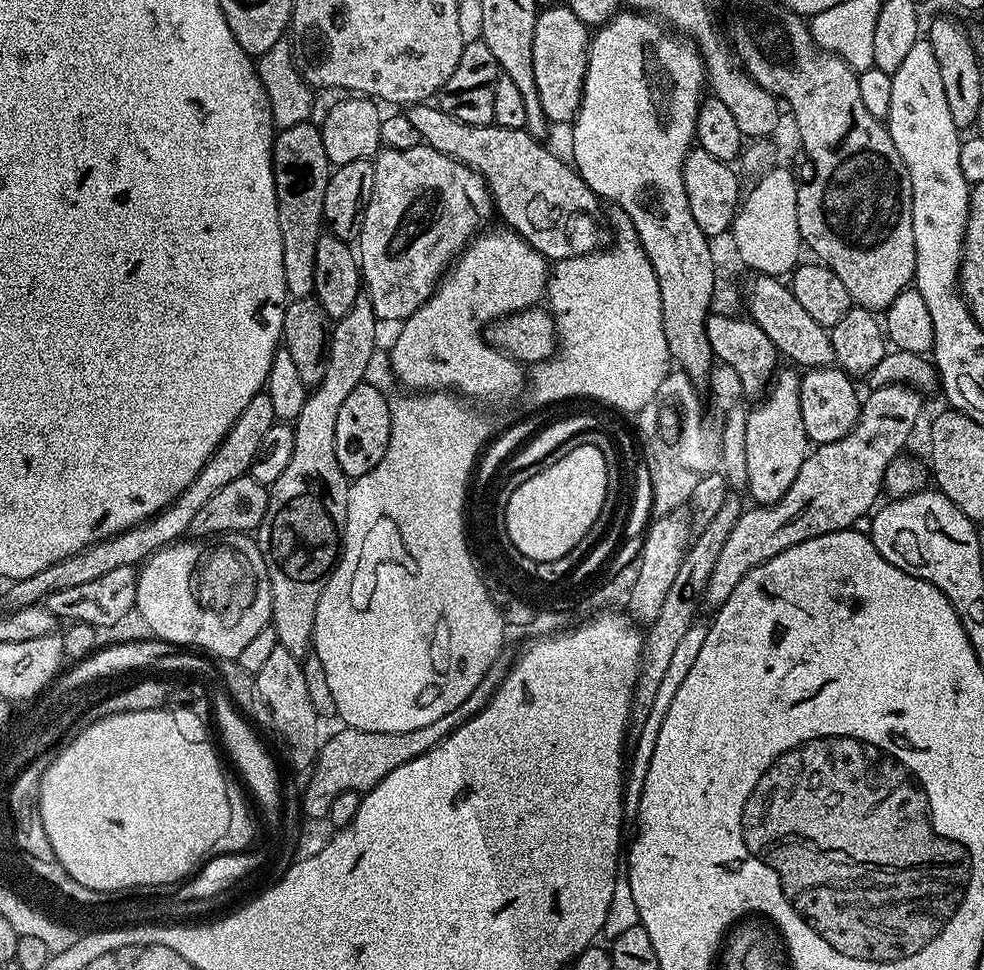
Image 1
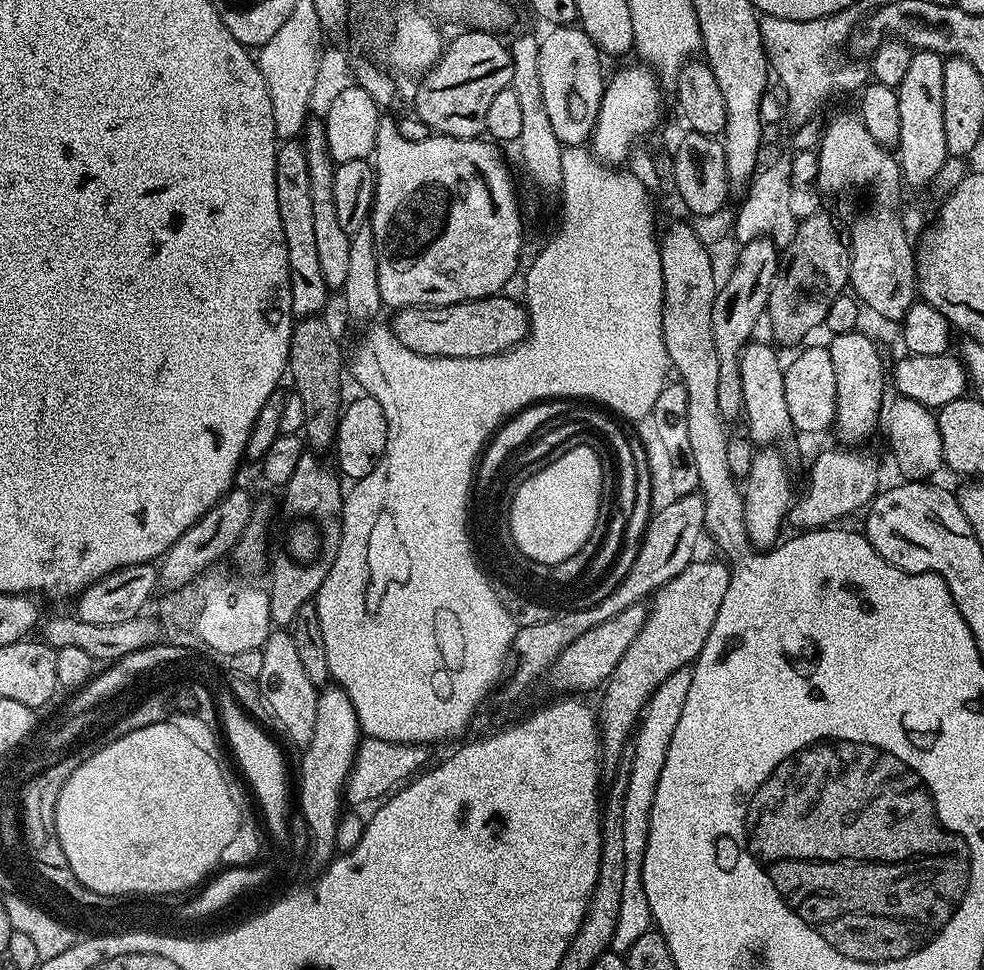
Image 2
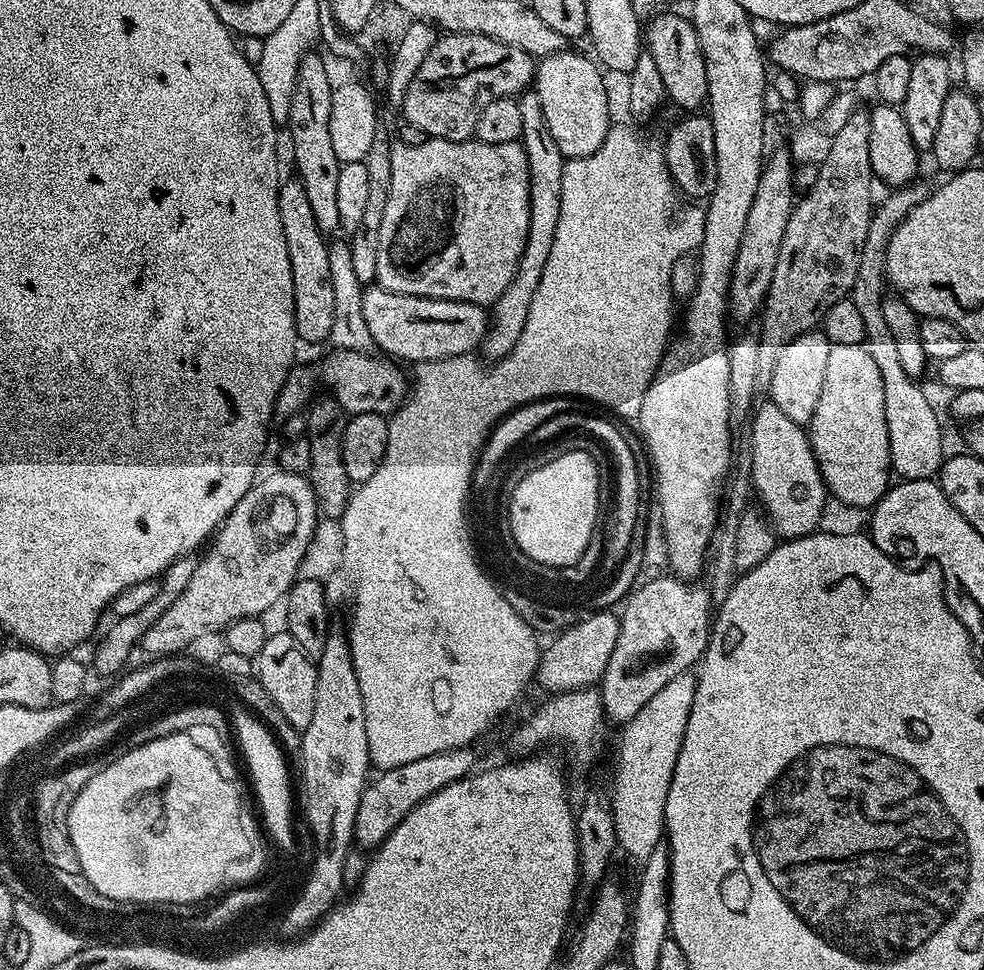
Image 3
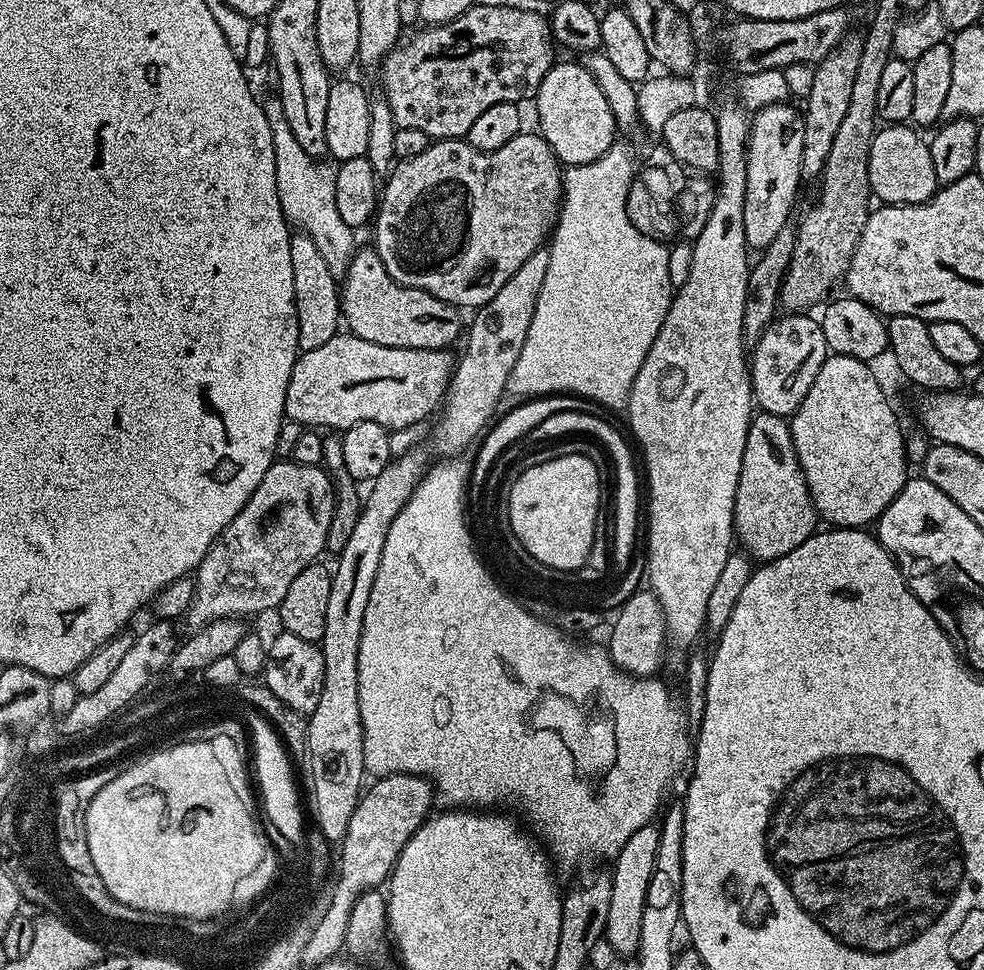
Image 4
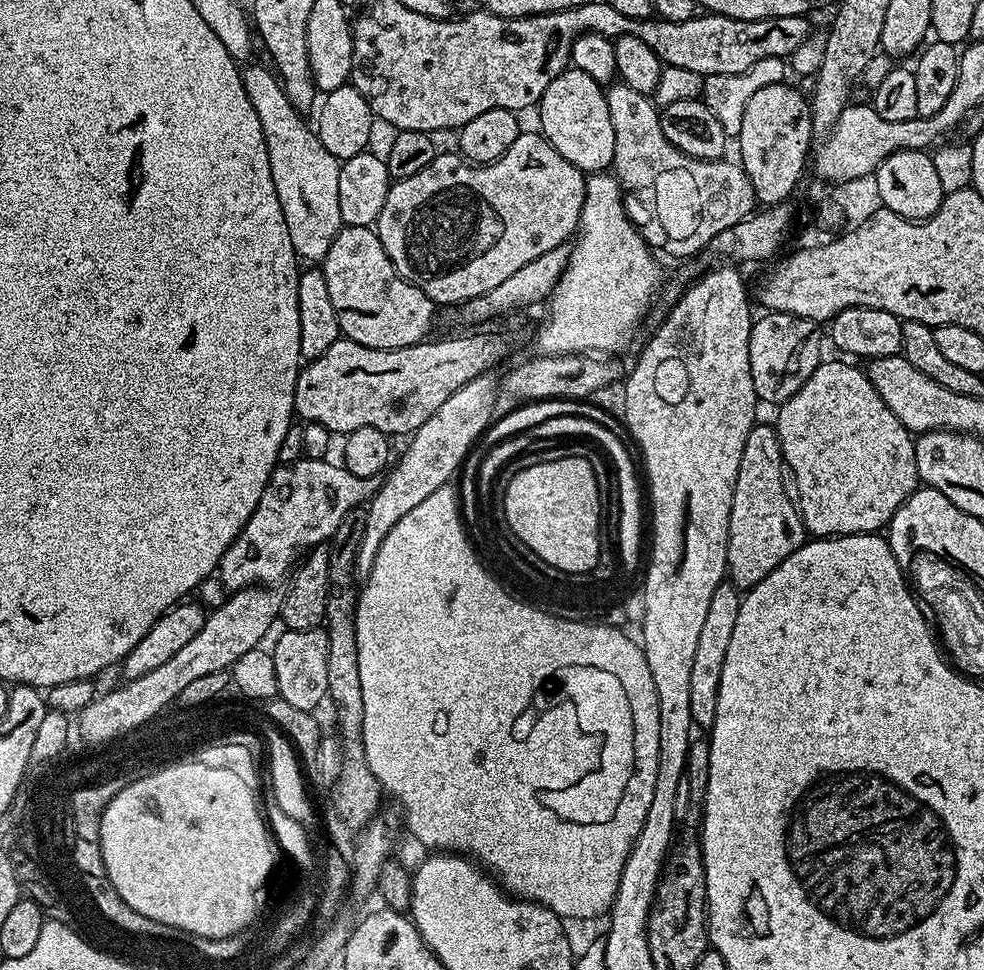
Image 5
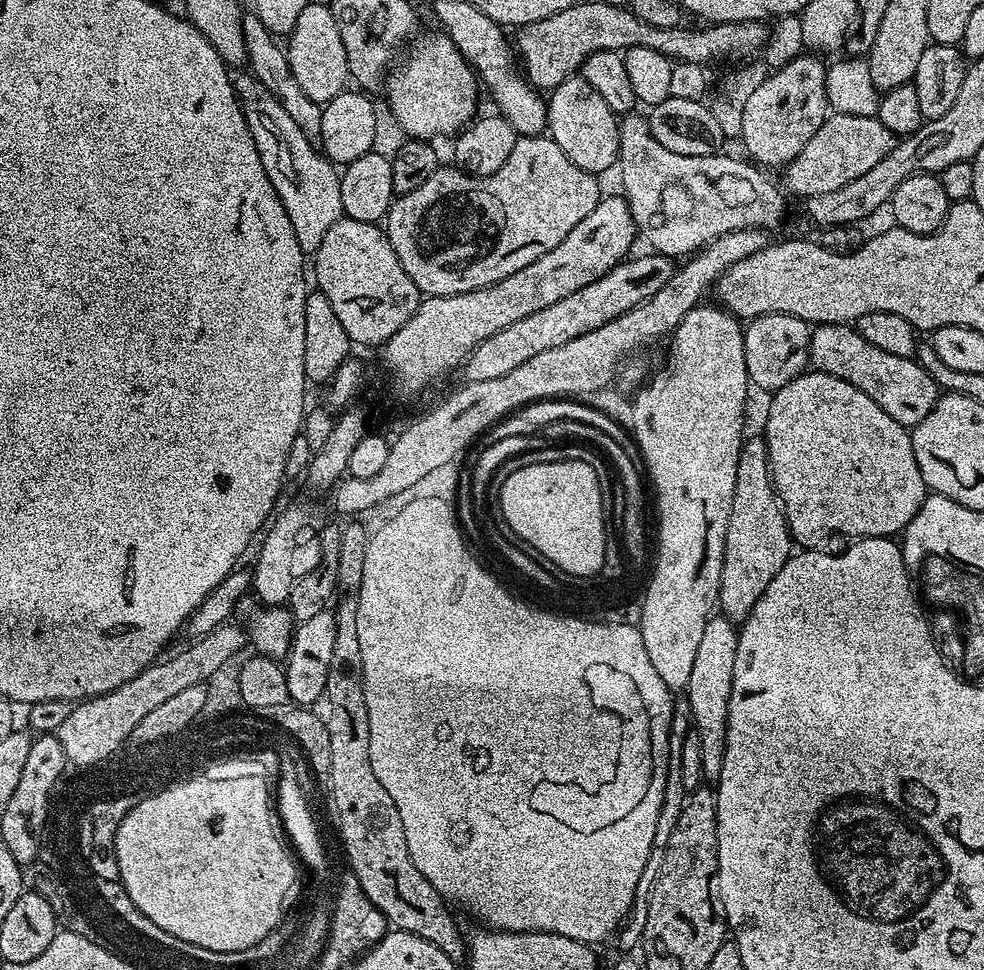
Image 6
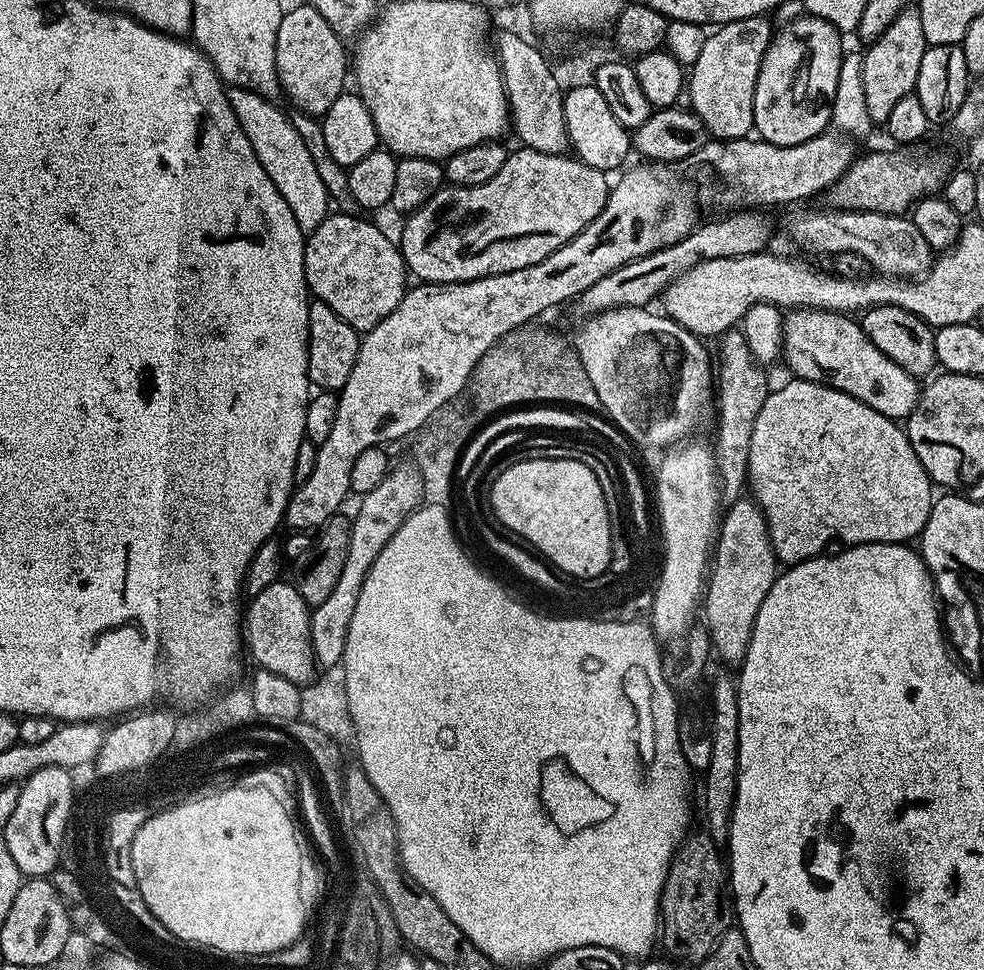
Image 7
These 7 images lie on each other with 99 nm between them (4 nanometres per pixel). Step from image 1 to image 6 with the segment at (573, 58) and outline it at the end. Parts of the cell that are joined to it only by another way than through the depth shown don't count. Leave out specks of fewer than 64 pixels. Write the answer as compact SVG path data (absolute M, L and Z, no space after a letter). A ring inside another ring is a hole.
M579 74L574 75L566 82L562 82L556 88L551 89L546 103L548 106L547 135L552 137L555 144L562 146L562 150L566 154L566 158L570 158L570 162L582 166L582 170L593 174L601 174L600 172L606 171L611 164L613 167L617 163L620 155L618 116L617 113L610 110L610 106L606 106L606 102L594 91L594 86L590 86L590 82L583 80Z

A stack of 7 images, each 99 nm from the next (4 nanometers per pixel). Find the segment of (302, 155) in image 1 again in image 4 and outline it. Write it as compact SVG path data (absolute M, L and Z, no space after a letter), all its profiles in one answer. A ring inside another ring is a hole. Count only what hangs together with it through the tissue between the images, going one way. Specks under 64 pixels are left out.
M297 231L290 238L290 263L294 266L294 298L298 314L298 342L300 352L318 350L334 338L342 328L342 313L340 310L340 284L330 269L322 254L318 254L318 246L305 232Z

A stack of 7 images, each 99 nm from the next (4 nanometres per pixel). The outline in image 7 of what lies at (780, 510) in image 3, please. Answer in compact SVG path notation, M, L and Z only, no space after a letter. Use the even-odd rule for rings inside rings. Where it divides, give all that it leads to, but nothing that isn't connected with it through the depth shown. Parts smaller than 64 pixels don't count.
M741 498L727 505L716 533L702 597L702 620L704 616L711 647L726 663L738 666L744 661L754 618L758 618L758 610L766 594L770 594L777 575L778 561L768 537L768 523L756 501Z

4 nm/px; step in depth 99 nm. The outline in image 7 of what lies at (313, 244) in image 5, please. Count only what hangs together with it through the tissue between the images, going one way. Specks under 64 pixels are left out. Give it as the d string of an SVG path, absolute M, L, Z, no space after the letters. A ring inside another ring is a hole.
M229 87L227 93L230 110L234 110L238 126L246 130L246 138L250 138L250 146L254 146L258 162L262 162L262 170L270 174L270 182L274 182L274 186L278 186L278 194L286 198L286 206L290 206L294 213L294 222L298 222L305 234L312 232L329 216L330 197L306 150L306 143L289 120L289 113L283 112L279 103L267 100L250 89Z

